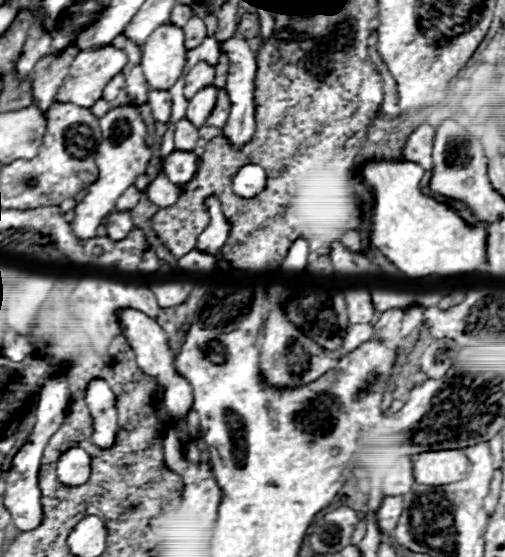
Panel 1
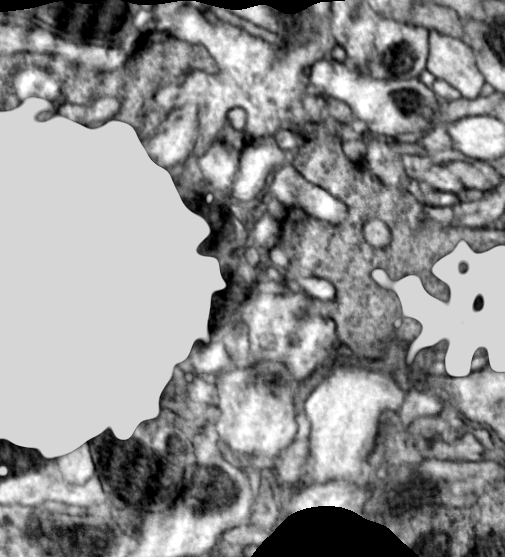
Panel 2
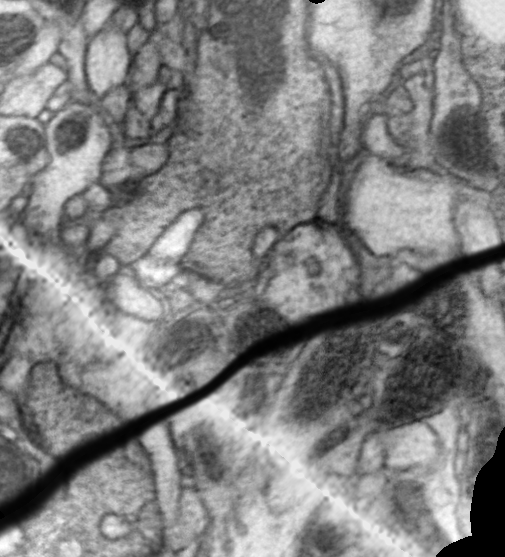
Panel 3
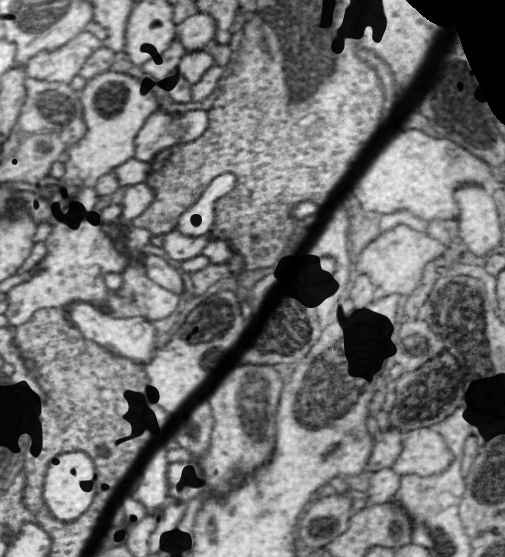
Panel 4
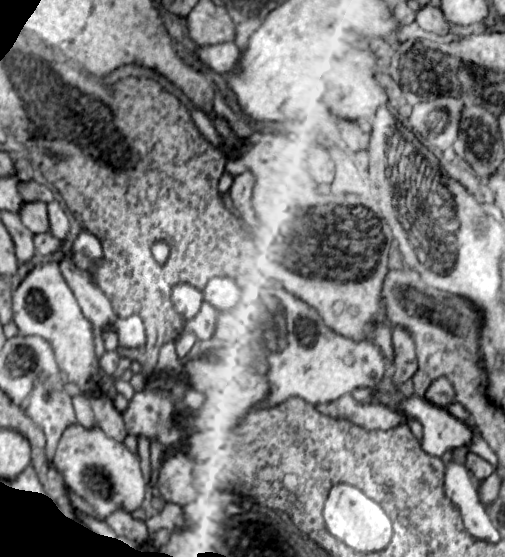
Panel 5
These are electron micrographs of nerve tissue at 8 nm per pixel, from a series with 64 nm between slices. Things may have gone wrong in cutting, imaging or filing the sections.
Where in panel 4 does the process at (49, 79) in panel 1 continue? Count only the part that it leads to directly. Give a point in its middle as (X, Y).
(6, 106)

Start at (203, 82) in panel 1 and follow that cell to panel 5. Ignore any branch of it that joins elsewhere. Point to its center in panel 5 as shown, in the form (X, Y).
(6, 191)

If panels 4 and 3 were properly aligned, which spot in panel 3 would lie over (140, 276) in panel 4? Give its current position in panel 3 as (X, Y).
(109, 309)

